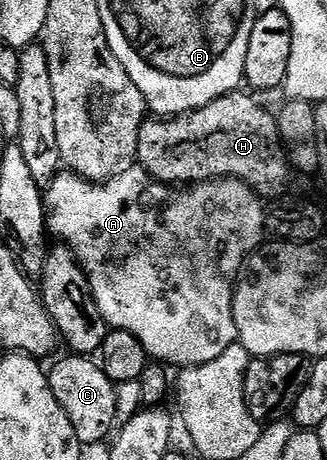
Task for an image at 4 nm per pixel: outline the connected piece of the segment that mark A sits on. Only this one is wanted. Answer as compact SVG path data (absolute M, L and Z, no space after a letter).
M125 167L104 183L84 181L76 173L61 171L61 174L50 183L49 189L47 185L43 196L45 198L46 230L52 236L54 233L57 236L56 240L67 245L70 252L76 257L77 264L81 266L82 271L85 272L85 278L89 280L88 290L95 307L110 329L125 331L133 335L135 339L139 339L139 343L143 343L146 353L154 362L165 367L177 365L176 367L181 369L190 369L196 365L211 363L211 359L219 359L219 355L223 355L223 351L227 351L227 347L238 344L237 328L233 319L235 282L238 280L243 266L256 250L253 248L260 243L261 233L266 232L266 210L261 209L262 202L248 185L243 184L242 181L222 179L220 181L202 181L200 185L170 188L168 185L162 185L160 181L153 180L153 176L140 167Z

